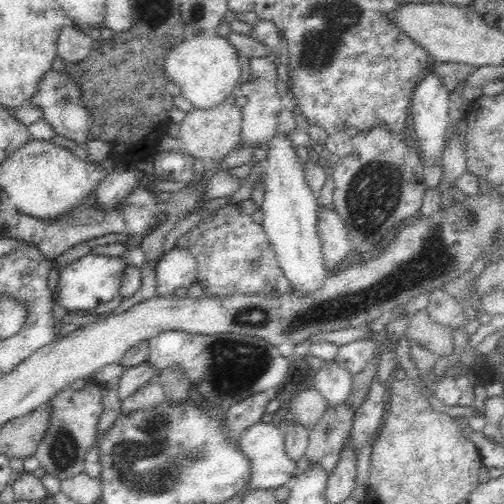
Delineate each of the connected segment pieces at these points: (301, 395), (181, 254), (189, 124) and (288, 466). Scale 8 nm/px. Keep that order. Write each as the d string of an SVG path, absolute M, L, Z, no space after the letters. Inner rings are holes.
M314 387L296 392L290 400L288 417L311 429L326 412L327 401Z
M172 248L158 260L156 266L156 297L172 297L175 290L188 289L199 283L198 262L188 250Z
M233 93L214 108L194 108L188 111L180 121L179 135L174 140L169 135L162 136L158 150L179 150L209 163L220 161L239 144L243 118L241 108L235 105L235 99Z
M262 421L253 424L250 428L242 431L238 437L237 445L251 464L248 492L258 490L258 488L279 490L282 486L289 486L297 474L297 463L286 456L285 437L280 435L276 424Z

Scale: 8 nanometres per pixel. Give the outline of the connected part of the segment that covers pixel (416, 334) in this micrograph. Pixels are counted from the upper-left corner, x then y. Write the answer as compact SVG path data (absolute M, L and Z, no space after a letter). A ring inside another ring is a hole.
M420 310L414 316L412 316L407 332L406 338L411 342L416 341L418 344L427 348L430 352L438 354L442 357L449 356L454 350L454 338L452 336L453 330L445 325L436 323L427 313L427 310Z

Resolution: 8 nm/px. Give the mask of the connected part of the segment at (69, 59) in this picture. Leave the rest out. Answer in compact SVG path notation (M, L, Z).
M68 23L58 37L57 56L63 62L76 64L84 58L92 55L96 45L89 35L86 35L80 29L76 29L71 23Z

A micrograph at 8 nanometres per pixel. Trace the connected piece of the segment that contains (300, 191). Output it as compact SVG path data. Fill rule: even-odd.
M276 132L268 142L267 159L264 163L263 229L274 248L278 265L290 287L302 295L314 295L323 284L326 274L324 254L317 233L317 196L306 184L303 164L296 155L296 148L286 139L288 132Z

